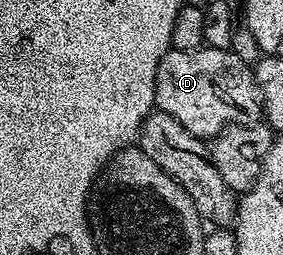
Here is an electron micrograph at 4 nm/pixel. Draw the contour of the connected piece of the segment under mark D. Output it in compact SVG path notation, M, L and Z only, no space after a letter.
M202 46L195 50L179 50L170 47L165 57L159 62L155 104L160 111L171 114L171 118L175 118L179 126L202 138L217 136L230 126L256 124L263 116L261 92L257 89L254 69L245 64L243 58L239 58L227 48Z

